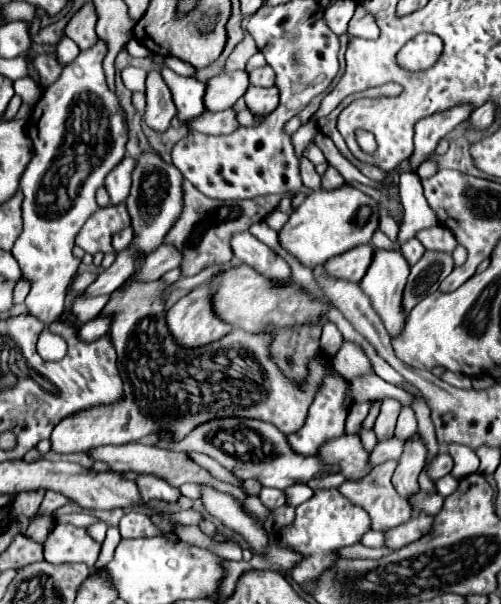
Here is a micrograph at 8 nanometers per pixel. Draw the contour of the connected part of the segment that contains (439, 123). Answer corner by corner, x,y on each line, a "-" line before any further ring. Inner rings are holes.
466,104
466,106
458,106
448,112
434,114
434,116
420,120
416,124
414,152
410,156
410,166
416,170
428,156
432,156
440,140
451,132
452,128
456,128
462,120
466,120
470,112
472,112
472,108
-
462,114
466,114
466,116
462,118

